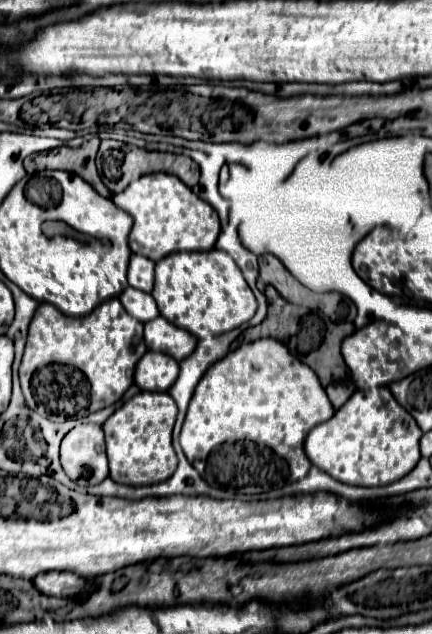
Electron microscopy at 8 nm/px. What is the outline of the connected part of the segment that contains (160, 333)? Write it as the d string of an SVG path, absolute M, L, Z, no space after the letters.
M157 317L145 323L145 343L149 351L161 351L171 355L175 361L181 361L193 353L197 337L175 327L173 323L167 323L167 319Z

